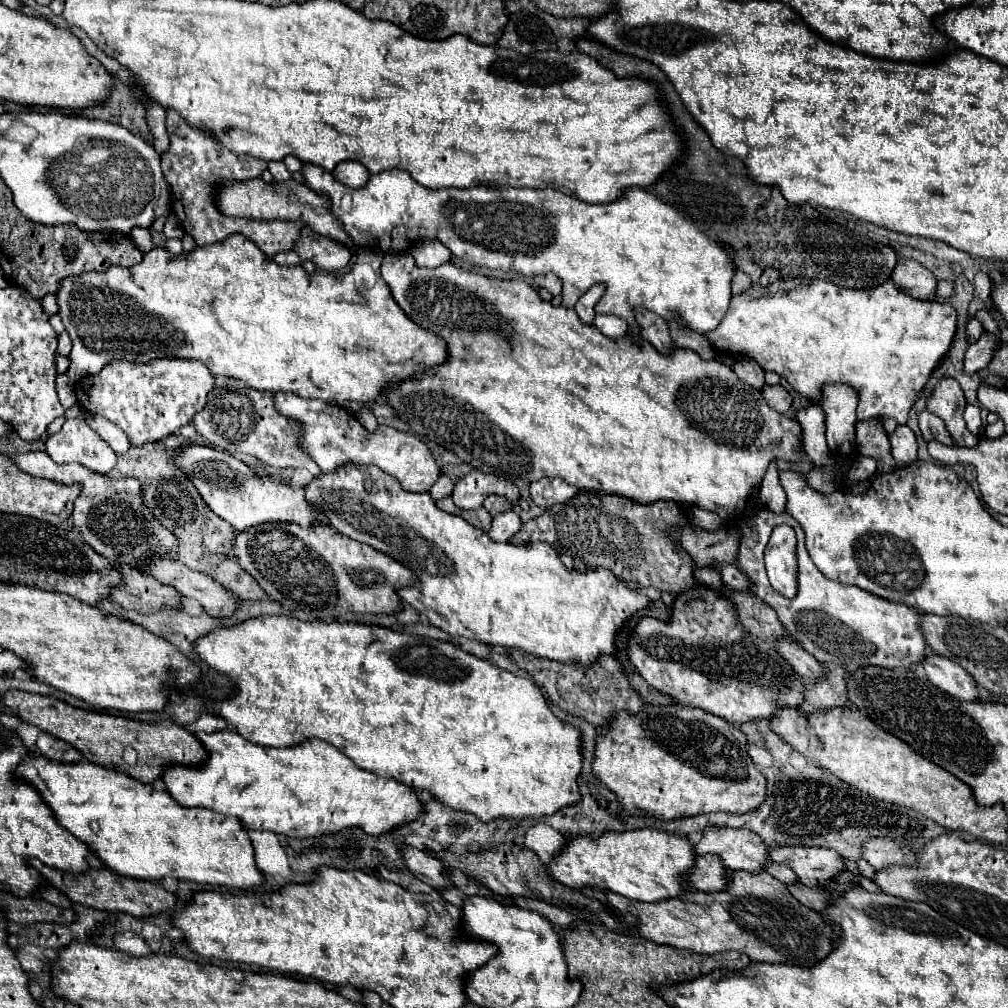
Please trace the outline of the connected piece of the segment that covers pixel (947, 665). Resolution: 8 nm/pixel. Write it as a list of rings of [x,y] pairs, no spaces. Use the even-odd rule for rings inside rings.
[[[932,654],[930,658],[926,658],[926,662],[922,662],[922,666],[928,674],[928,680],[942,692],[964,702],[982,700],[976,680],[956,662]]]

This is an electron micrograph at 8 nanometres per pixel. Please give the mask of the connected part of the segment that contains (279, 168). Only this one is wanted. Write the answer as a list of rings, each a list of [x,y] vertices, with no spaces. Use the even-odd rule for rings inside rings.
[[[282,161],[269,162],[267,169],[272,174],[275,182],[285,182],[291,178],[291,173]]]

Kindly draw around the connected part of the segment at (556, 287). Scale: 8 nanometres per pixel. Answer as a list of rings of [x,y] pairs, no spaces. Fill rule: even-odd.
[[[554,274],[534,276],[534,282],[536,282],[536,286],[546,288],[552,296],[556,296],[556,294],[560,294],[560,292],[562,292],[562,282],[560,282],[560,278],[558,278],[558,276],[554,276]]]

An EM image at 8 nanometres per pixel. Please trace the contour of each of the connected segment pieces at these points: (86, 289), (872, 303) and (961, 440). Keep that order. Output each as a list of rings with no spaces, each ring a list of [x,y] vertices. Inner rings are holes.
[[[230,234],[226,240],[218,244],[210,244],[204,248],[196,248],[190,254],[180,254],[174,256],[166,248],[152,248],[150,252],[144,254],[144,260],[136,266],[130,268],[118,268],[112,266],[110,270],[102,274],[82,274],[78,278],[66,278],[62,282],[62,290],[56,292],[58,306],[60,306],[60,318],[66,326],[66,332],[72,336],[74,348],[70,352],[70,370],[68,378],[72,384],[76,384],[80,378],[94,376],[98,374],[104,364],[112,360],[128,360],[128,362],[150,362],[156,358],[192,358],[204,362],[214,376],[222,374],[228,378],[238,378],[252,386],[254,390],[268,390],[268,392],[292,392],[298,394],[300,398],[316,398],[322,402],[330,404],[342,404],[346,400],[358,402],[358,404],[368,404],[374,402],[382,396],[384,388],[388,386],[400,386],[400,382],[410,380],[416,372],[424,372],[428,368],[434,368],[438,364],[444,364],[448,360],[448,344],[444,338],[438,334],[432,334],[418,326],[414,320],[406,318],[404,310],[396,304],[396,300],[390,294],[390,288],[380,276],[380,264],[384,257],[384,252],[380,248],[360,248],[357,252],[357,260],[348,274],[344,276],[334,276],[326,272],[314,272],[306,274],[304,268],[298,266],[278,266],[272,258],[268,258],[260,248],[248,240],[242,234]]]
[[[778,280],[772,286],[752,286],[748,292],[734,296],[724,322],[706,334],[718,352],[746,356],[756,360],[764,370],[772,370],[810,400],[820,400],[822,382],[846,382],[860,394],[858,420],[894,418],[906,424],[908,412],[924,390],[930,374],[946,358],[956,336],[956,310],[948,302],[916,300],[904,290],[886,282],[874,290],[848,290],[818,280]]]
[[[944,378],[934,394],[928,400],[928,410],[940,416],[946,422],[946,428],[954,440],[956,446],[972,448],[978,444],[978,436],[972,434],[964,424],[964,394],[954,378]]]

